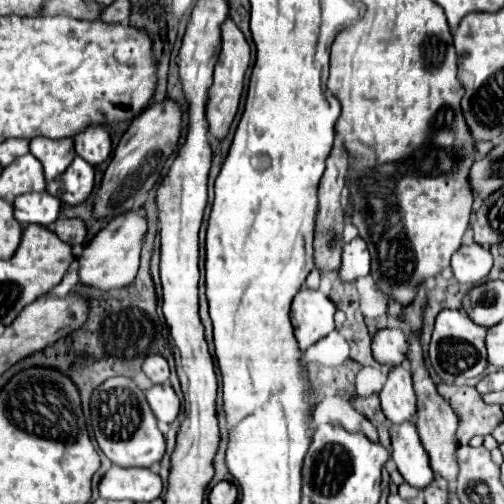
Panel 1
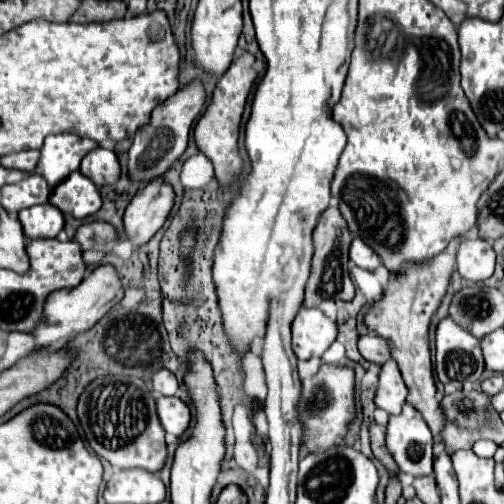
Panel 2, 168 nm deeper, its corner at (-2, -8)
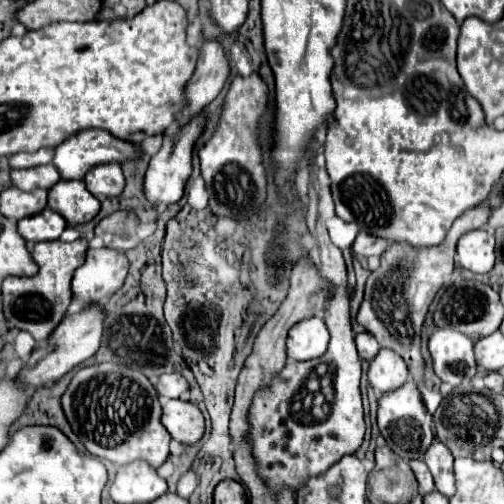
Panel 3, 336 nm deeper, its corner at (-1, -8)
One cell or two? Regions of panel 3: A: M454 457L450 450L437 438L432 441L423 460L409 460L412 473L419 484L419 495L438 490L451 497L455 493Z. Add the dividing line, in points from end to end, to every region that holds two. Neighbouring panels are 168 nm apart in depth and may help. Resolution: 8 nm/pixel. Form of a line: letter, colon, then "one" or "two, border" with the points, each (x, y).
A: two, border (423, 460), (432, 476), (435, 489)

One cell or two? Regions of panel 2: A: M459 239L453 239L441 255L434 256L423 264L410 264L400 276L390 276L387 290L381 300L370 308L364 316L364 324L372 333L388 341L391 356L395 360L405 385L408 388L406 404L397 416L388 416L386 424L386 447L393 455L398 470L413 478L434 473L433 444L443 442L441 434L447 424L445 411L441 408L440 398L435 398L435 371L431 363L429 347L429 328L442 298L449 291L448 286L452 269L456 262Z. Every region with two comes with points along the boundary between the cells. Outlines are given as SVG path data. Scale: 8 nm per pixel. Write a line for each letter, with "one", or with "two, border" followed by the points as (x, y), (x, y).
A: two, border (406, 403), (422, 417), (434, 441)

